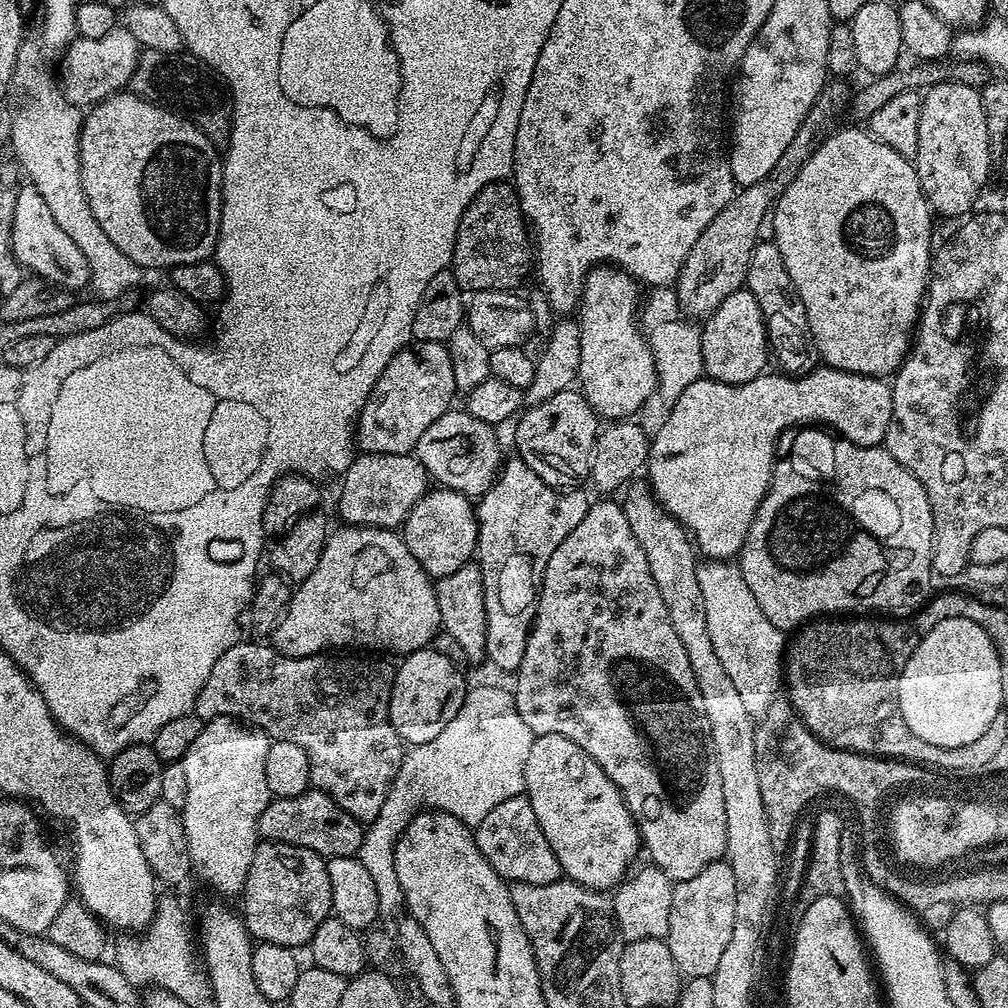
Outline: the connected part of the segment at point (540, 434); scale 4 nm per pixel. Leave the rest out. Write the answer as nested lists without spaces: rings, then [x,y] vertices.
[[[567,390],[554,394],[541,404],[529,407],[515,421],[515,455],[526,462],[526,466],[530,466],[530,470],[534,470],[534,474],[538,474],[542,482],[552,488],[575,489],[583,480],[585,482],[589,479],[589,464],[598,435],[596,423],[596,411],[588,405],[583,392]]]

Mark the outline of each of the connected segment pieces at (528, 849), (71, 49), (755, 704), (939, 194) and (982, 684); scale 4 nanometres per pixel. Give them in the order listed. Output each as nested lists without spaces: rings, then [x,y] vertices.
[[[527,795],[498,802],[498,806],[494,806],[494,810],[490,810],[490,814],[475,825],[474,835],[482,858],[486,858],[486,862],[505,882],[549,884],[561,879],[562,869],[558,858],[554,850],[550,850],[550,842],[546,842],[542,826],[538,826],[538,814],[534,814],[534,806],[530,806]]]
[[[114,26],[110,34],[102,38],[76,38],[63,49],[64,61],[60,64],[58,84],[69,104],[91,106],[100,103],[107,96],[128,88],[134,66],[142,51],[141,44],[122,26]]]
[[[701,563],[698,567],[698,582],[702,586],[702,602],[706,606],[706,626],[710,626],[710,642],[714,642],[718,659],[722,662],[726,674],[730,674],[746,710],[753,714],[762,714],[778,696],[781,691],[779,688],[782,688],[782,661],[786,655],[785,633],[774,627],[766,614],[762,614],[762,606],[754,602],[754,594],[750,594],[750,586],[746,586],[735,563]]]
[[[947,82],[935,84],[923,93],[914,163],[933,213],[962,218],[977,207],[976,199],[988,180],[988,171],[994,168],[979,88]]]
[[[946,618],[933,624],[930,631],[920,637],[918,646],[912,649],[906,666],[900,672],[898,706],[902,710],[902,718],[906,718],[906,726],[910,726],[918,738],[939,748],[961,748],[978,742],[997,723],[996,715],[1004,700],[1002,666],[998,662],[994,642],[990,642],[986,630],[978,626],[978,622],[970,622],[970,618]]]

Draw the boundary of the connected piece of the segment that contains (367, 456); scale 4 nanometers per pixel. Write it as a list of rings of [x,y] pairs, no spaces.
[[[363,453],[345,468],[338,496],[338,512],[350,526],[397,529],[410,509],[428,490],[428,475],[413,455]]]

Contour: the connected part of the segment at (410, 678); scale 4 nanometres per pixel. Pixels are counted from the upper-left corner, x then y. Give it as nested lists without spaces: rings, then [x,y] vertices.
[[[431,646],[408,653],[399,663],[400,668],[398,664],[392,678],[390,722],[405,745],[425,744],[430,742],[430,738],[438,738],[438,734],[442,734],[442,730],[446,730],[446,726],[450,726],[450,722],[454,722],[458,710],[462,710],[466,691],[464,676],[460,673],[461,669],[457,664],[450,662],[450,658],[438,654],[436,649]]]

